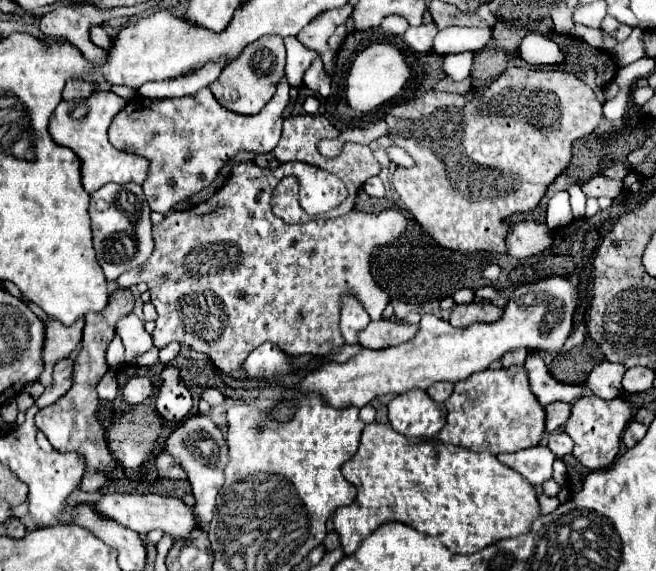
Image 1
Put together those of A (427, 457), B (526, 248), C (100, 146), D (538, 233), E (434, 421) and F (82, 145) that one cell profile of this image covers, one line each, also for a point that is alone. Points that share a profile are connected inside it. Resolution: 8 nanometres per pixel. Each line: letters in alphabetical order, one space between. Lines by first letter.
A
B D
C F
E

